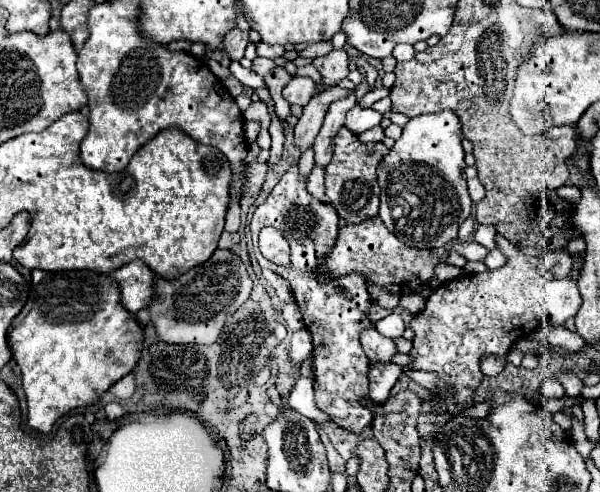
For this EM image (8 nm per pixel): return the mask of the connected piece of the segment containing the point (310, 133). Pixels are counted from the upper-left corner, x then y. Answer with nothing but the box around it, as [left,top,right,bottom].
[294,87,348,153]

